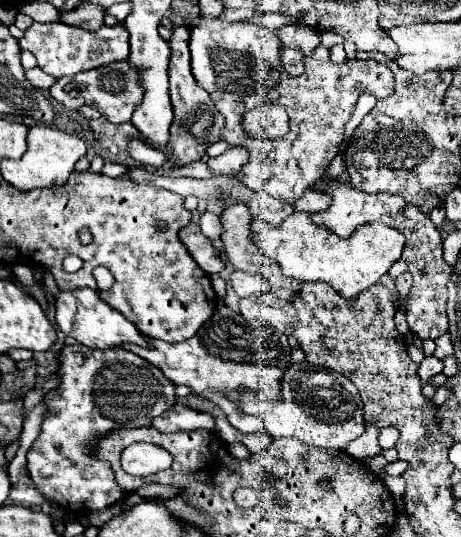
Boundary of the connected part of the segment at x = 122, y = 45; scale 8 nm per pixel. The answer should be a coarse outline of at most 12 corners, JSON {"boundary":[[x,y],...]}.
{"boundary":[[32,23],[20,47],[60,79],[130,53],[126,27]]}

